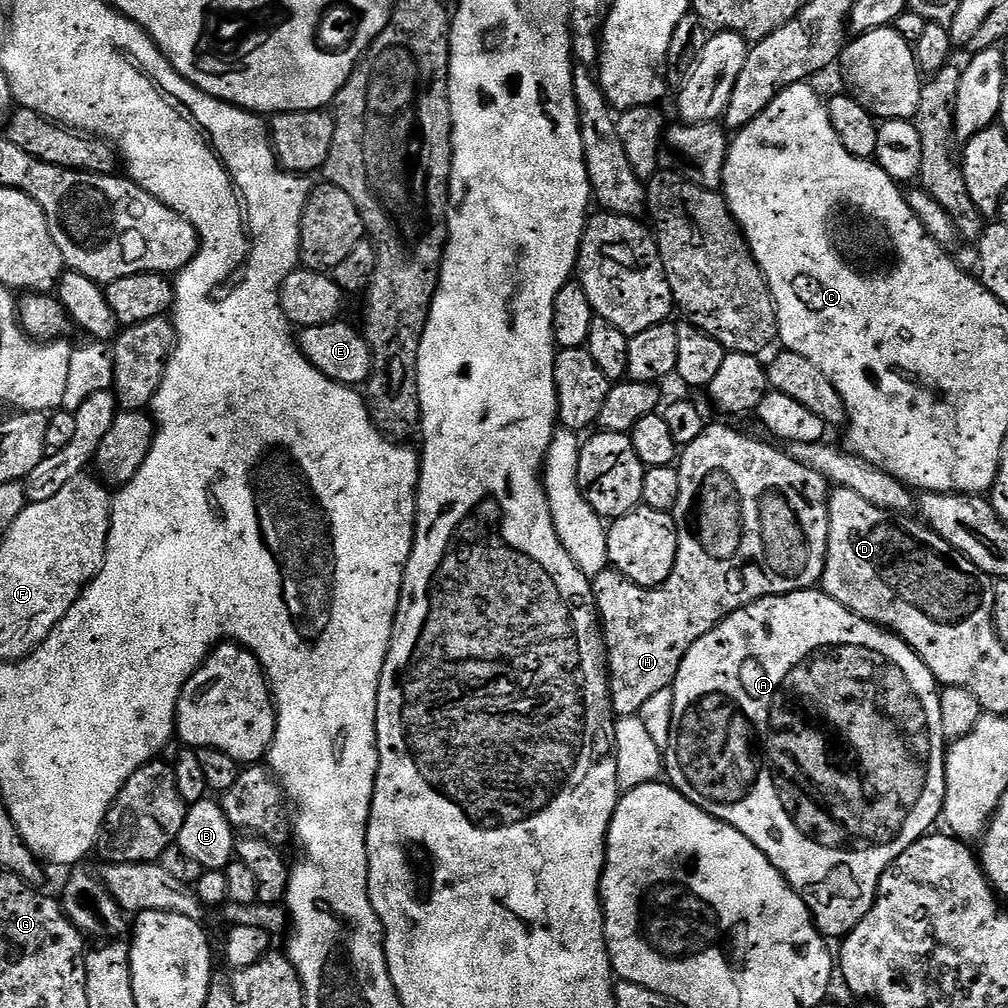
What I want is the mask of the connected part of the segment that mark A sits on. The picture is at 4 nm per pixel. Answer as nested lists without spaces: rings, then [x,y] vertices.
[[[805,590],[803,592],[788,592],[785,596],[767,596],[761,600],[756,600],[753,604],[747,604],[745,608],[739,608],[734,614],[724,617],[714,630],[710,630],[705,636],[698,638],[698,642],[694,642],[694,646],[690,646],[690,650],[682,658],[676,679],[670,685],[670,691],[674,694],[674,718],[670,726],[670,746],[663,749],[662,752],[667,783],[671,784],[673,788],[677,788],[691,804],[698,806],[703,812],[713,816],[715,820],[721,820],[723,824],[737,828],[743,836],[750,838],[750,842],[754,842],[754,846],[758,846],[758,850],[762,850],[762,854],[766,854],[768,861],[782,873],[788,887],[795,888],[797,892],[807,897],[808,909],[812,911],[812,918],[816,921],[816,928],[821,936],[825,938],[847,936],[849,932],[854,930],[854,926],[858,926],[858,922],[862,922],[862,918],[866,918],[866,914],[872,909],[872,904],[876,901],[876,893],[880,890],[880,879],[884,871],[910,845],[933,831],[932,823],[941,819],[944,810],[944,799],[948,789],[948,783],[944,777],[946,739],[943,734],[942,713],[939,705],[941,689],[938,687],[938,681],[934,678],[932,671],[924,665],[920,655],[899,636],[870,623],[869,620],[855,616],[850,609],[842,606],[834,598],[830,598],[823,590]]]

